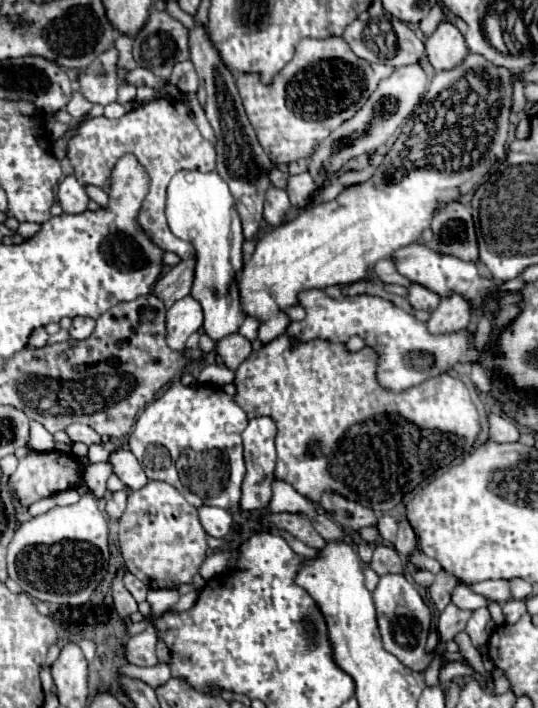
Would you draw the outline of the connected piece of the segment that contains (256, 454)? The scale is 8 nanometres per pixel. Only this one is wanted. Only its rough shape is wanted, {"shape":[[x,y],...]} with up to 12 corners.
{"shape":[[269,418],[243,432],[247,474],[241,510],[263,510],[275,480],[275,434]]}

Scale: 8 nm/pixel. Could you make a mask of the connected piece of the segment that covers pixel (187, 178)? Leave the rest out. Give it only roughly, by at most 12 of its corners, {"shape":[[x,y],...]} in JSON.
{"shape":[[179,170],[171,232],[197,252],[191,296],[213,340],[245,320],[243,230],[219,172]]}

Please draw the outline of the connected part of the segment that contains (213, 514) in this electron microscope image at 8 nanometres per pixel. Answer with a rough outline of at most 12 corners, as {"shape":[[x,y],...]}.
{"shape":[[197,508],[209,536],[225,538],[231,532],[231,514],[223,508]]}

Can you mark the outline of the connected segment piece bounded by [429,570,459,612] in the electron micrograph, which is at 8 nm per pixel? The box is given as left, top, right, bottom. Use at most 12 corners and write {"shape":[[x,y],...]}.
{"shape":[[443,570],[429,588],[439,612],[449,604],[459,582]]}

